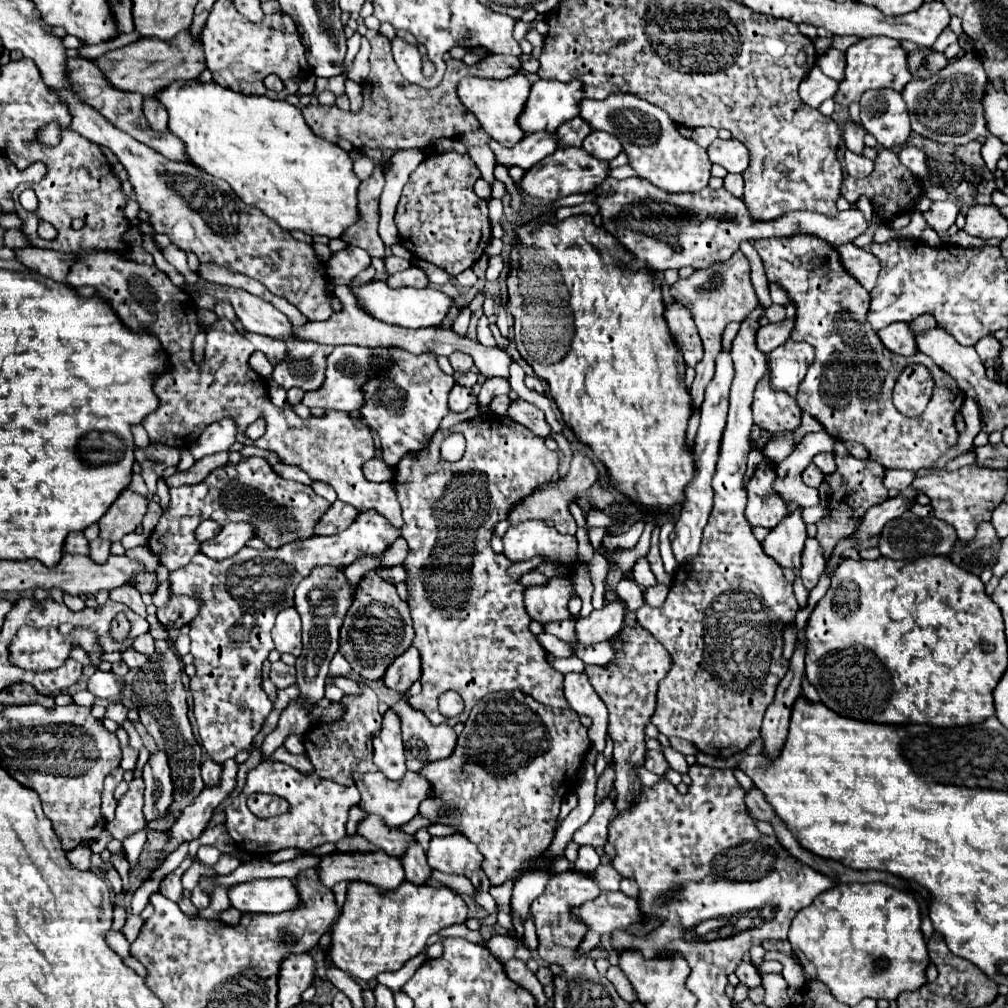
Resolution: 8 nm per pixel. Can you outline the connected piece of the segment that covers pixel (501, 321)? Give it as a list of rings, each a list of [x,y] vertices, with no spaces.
[[[502,302],[499,304],[499,307],[498,307],[496,325],[498,326],[501,334],[504,337],[509,336],[509,323],[507,318],[506,306]]]

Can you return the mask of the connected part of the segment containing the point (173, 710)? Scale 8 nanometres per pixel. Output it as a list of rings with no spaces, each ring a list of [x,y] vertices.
[[[169,649],[165,653],[153,653],[151,661],[139,669],[131,683],[131,699],[135,707],[139,709],[141,723],[145,725],[147,733],[155,739],[155,743],[167,751],[169,755],[169,767],[171,777],[175,785],[173,793],[173,805],[167,809],[167,817],[161,817],[159,821],[149,821],[147,827],[155,833],[167,835],[171,831],[171,825],[175,825],[179,813],[183,807],[187,807],[195,797],[203,791],[203,779],[201,779],[201,747],[197,739],[193,737],[191,723],[187,719],[187,701],[185,701],[185,689],[181,683],[181,665],[177,655]]]

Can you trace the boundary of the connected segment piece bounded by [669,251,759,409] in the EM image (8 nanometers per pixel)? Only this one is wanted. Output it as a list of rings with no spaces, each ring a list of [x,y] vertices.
[[[741,251],[731,255],[727,261],[719,261],[719,265],[709,265],[707,269],[693,271],[691,277],[679,279],[677,283],[673,283],[669,291],[671,291],[673,301],[679,301],[683,307],[687,307],[691,311],[699,337],[705,347],[705,359],[695,367],[697,375],[691,385],[691,397],[693,397],[693,409],[695,409],[703,403],[705,387],[711,383],[711,377],[715,375],[715,357],[719,355],[721,337],[723,337],[725,327],[731,321],[745,321],[747,313],[751,313],[751,309],[755,309],[755,305],[759,305],[759,299],[751,285],[749,261]]]

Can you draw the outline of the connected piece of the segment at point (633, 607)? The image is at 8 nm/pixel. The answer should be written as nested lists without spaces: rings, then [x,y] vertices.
[[[623,578],[616,589],[617,594],[627,603],[630,611],[636,612],[644,605],[643,594],[637,584],[631,580]]]

